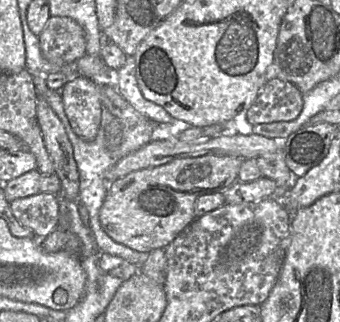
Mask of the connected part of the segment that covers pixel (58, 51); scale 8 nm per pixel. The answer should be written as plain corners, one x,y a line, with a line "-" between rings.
51,16
39,35
39,45
49,63
63,67
86,54
85,31
72,18

